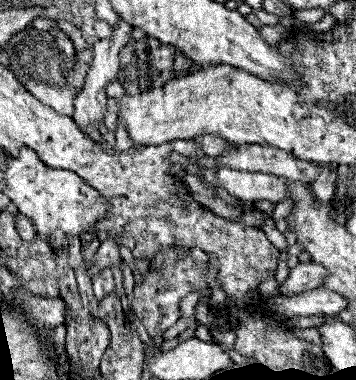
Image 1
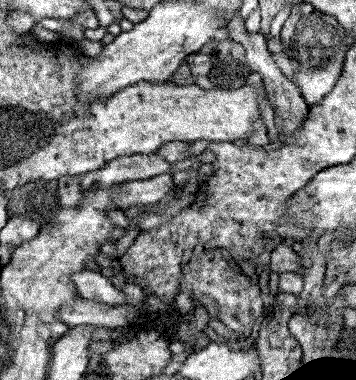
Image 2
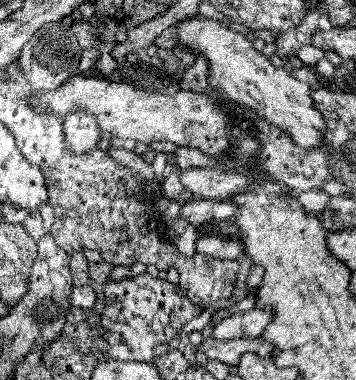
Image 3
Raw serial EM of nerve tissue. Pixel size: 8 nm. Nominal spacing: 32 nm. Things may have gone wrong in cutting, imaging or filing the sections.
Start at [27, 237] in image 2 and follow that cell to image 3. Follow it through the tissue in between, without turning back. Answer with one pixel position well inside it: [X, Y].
[349, 246]

